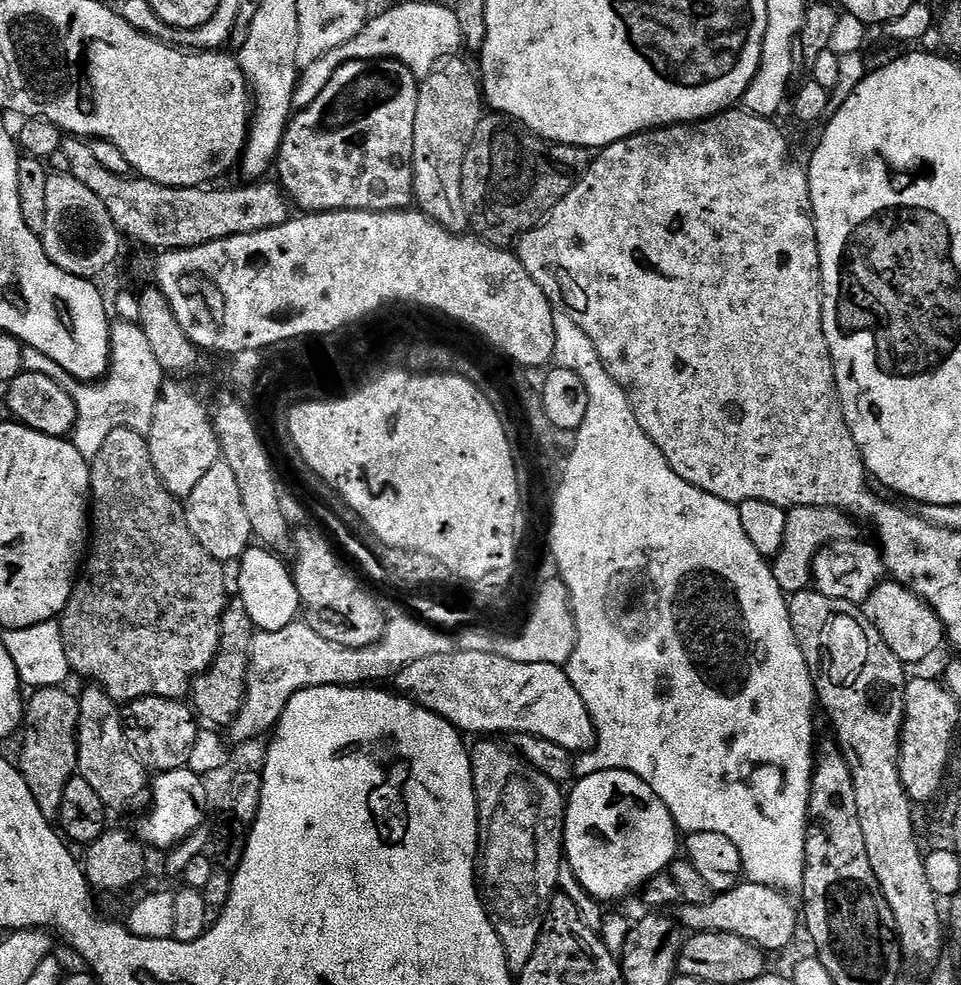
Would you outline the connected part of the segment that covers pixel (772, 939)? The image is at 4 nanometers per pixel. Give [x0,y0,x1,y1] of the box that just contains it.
[678,882,798,954]

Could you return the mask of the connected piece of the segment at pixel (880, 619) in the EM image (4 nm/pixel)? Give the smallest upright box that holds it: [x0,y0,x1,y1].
[862,579,945,666]

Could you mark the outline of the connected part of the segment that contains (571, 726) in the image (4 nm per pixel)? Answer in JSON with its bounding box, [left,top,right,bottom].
[394,652,596,754]

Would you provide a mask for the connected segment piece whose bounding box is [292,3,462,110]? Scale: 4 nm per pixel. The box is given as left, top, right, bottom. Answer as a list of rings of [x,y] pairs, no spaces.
[[[396,4],[385,12],[371,17],[358,35],[350,42],[330,50],[320,60],[303,69],[296,82],[293,109],[299,110],[310,106],[322,90],[326,90],[326,82],[334,78],[339,68],[351,60],[397,60],[411,70],[418,78],[435,72],[445,60],[455,57],[461,51],[462,41],[458,30],[458,18],[451,7],[444,4]]]

